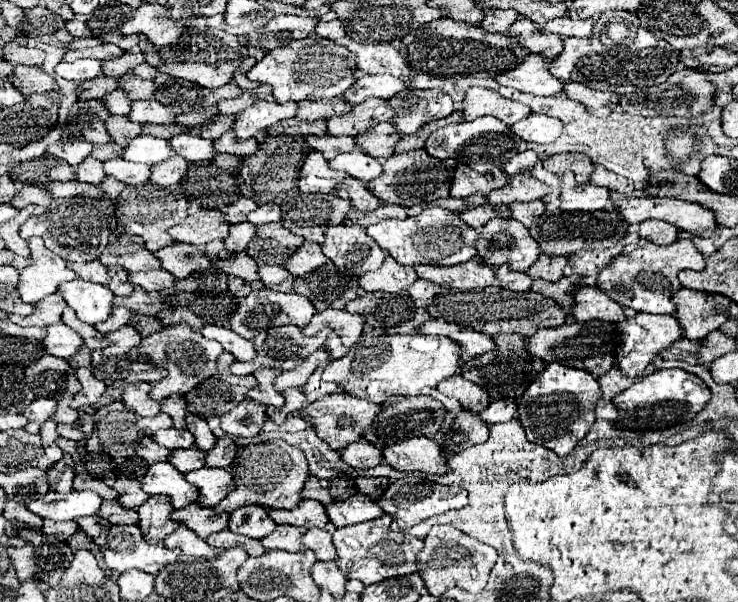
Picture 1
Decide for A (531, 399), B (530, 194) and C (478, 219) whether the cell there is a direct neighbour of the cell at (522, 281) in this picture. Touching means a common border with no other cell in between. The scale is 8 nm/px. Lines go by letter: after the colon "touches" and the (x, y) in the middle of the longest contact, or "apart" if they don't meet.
A: apart
B: apart
C: apart

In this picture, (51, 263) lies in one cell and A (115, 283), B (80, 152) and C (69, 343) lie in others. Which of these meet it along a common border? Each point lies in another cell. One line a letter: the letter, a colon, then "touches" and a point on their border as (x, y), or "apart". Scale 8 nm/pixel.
A: apart
B: apart
C: apart

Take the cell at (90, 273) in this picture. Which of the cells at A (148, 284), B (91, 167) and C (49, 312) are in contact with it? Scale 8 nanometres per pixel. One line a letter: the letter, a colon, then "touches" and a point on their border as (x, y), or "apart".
A: apart
B: apart
C: apart

